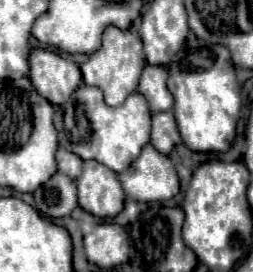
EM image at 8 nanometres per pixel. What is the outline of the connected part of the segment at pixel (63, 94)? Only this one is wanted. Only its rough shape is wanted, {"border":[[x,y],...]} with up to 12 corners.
{"border":[[48,49],[30,53],[30,79],[62,105],[82,83],[74,61]]}

